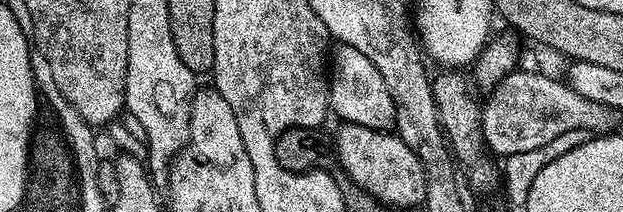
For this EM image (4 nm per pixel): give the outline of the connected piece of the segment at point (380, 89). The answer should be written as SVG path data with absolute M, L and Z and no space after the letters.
M338 43L335 48L328 63L330 111L338 114L343 123L364 125L373 131L390 131L395 126L398 110L388 85L384 85L384 77L380 77L380 69L360 49L352 49L352 45Z

